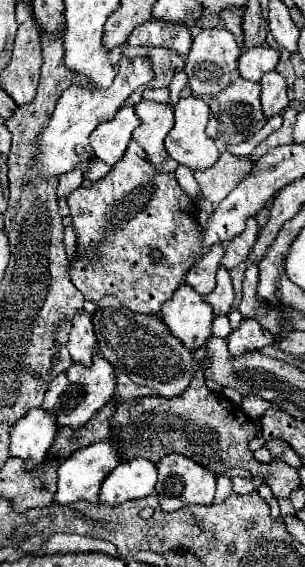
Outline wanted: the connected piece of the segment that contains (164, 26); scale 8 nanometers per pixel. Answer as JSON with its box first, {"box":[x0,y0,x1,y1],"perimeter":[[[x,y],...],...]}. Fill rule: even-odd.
{"box":[127,18,193,56],"perimeter":[[[151,18],[149,22],[139,24],[127,40],[127,44],[131,46],[163,46],[179,52],[181,56],[187,56],[191,50],[193,36],[191,30],[183,24]]]}

